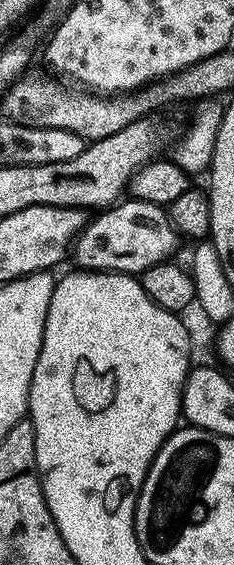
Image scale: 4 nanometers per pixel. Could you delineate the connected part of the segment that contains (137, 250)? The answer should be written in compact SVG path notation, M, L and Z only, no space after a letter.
M126 199L95 217L95 220L93 218L87 222L72 247L72 257L84 271L140 275L152 266L169 260L180 242L180 235L170 221L169 212L160 205Z

